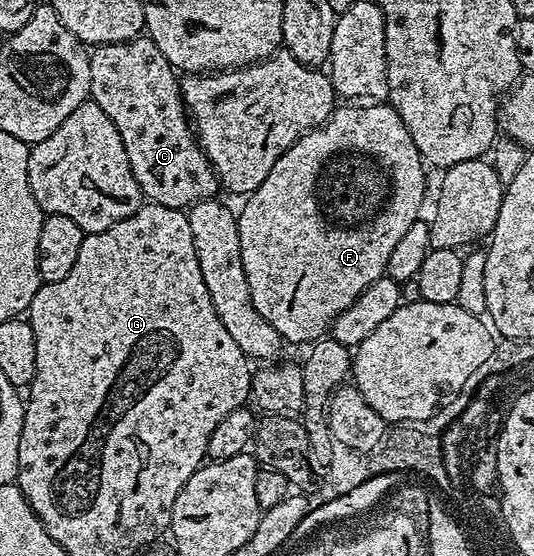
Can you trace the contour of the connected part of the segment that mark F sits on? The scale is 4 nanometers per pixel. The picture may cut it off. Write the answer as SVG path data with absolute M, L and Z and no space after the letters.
M341 104L334 109L332 116L321 126L315 127L311 132L307 132L279 160L275 160L275 168L267 172L267 180L255 188L253 194L244 199L245 207L237 214L237 227L239 228L239 248L243 252L243 272L247 272L247 284L251 288L251 300L279 332L279 336L286 343L305 342L312 344L322 337L332 327L334 320L339 316L339 312L346 310L368 286L375 280L386 277L385 269L387 260L391 260L391 251L395 244L399 244L399 239L419 220L417 214L421 210L421 201L425 198L425 170L426 163L423 161L419 148L411 140L411 132L407 132L407 126L403 120L393 111L393 107L388 104Z

